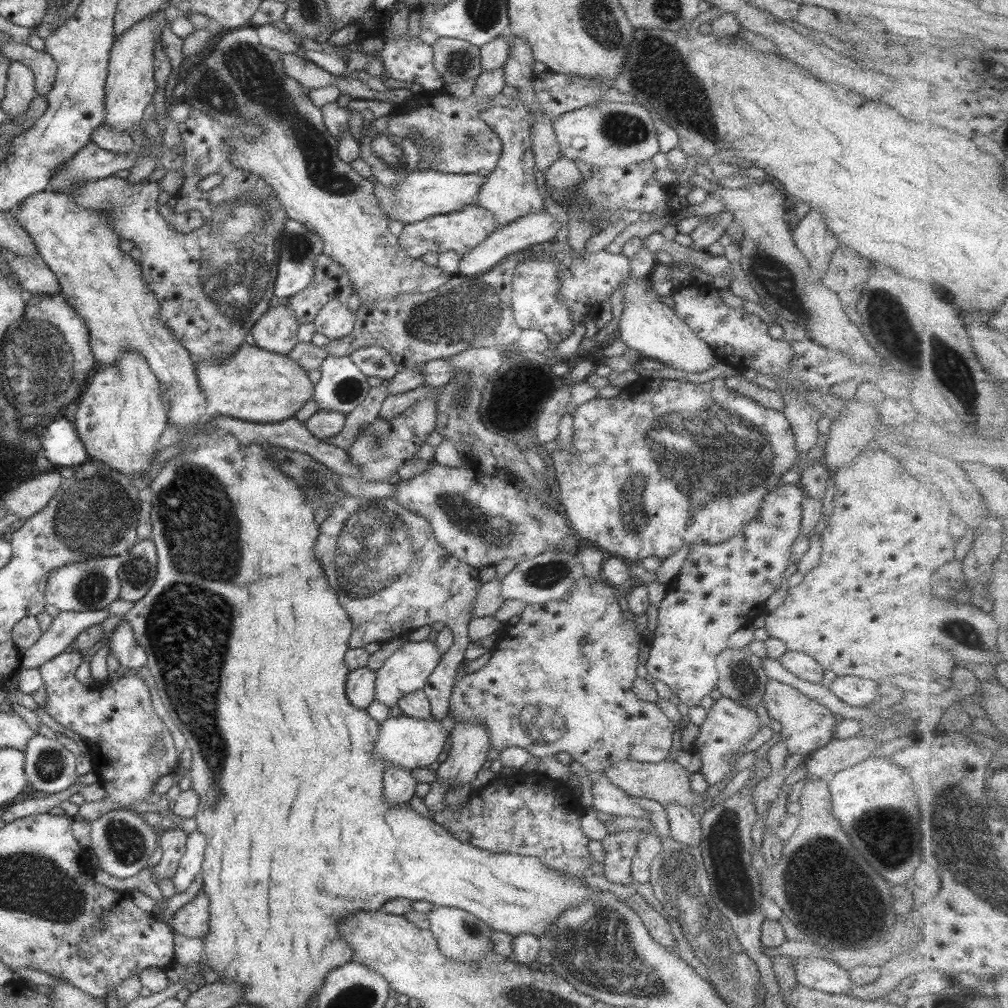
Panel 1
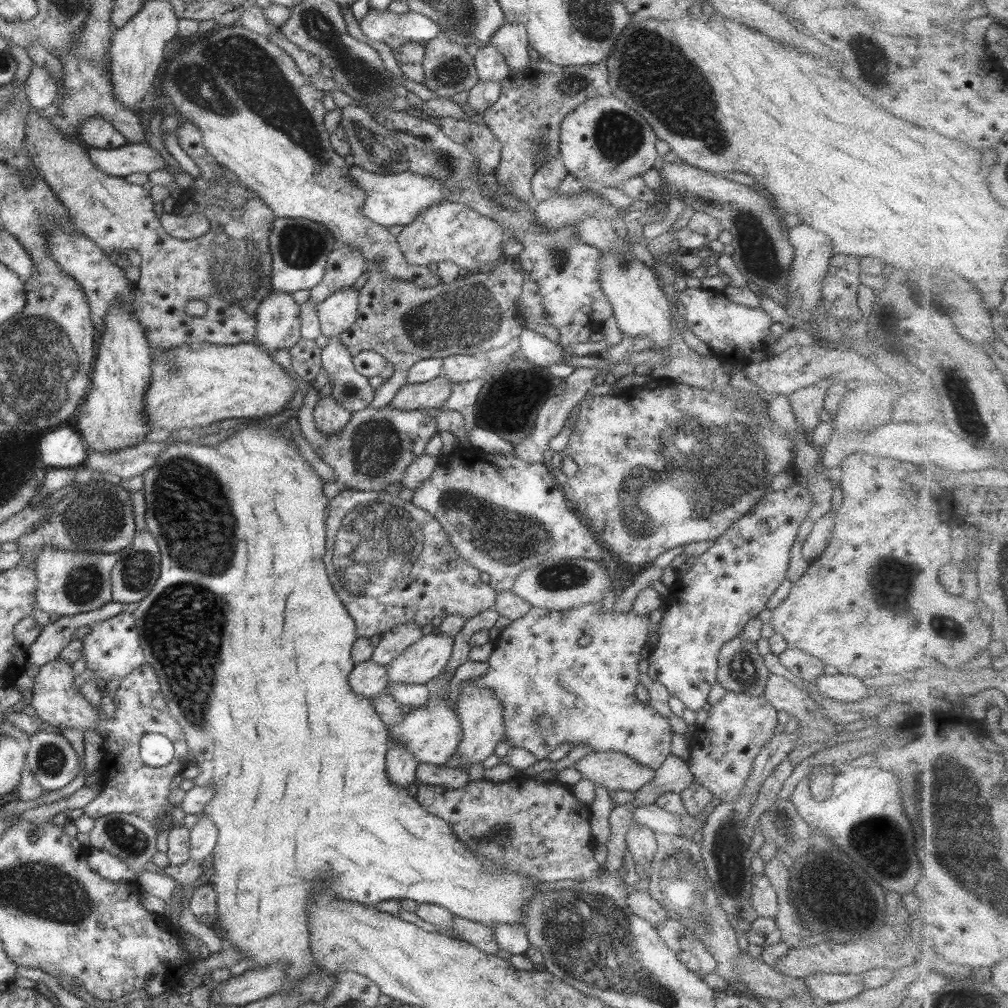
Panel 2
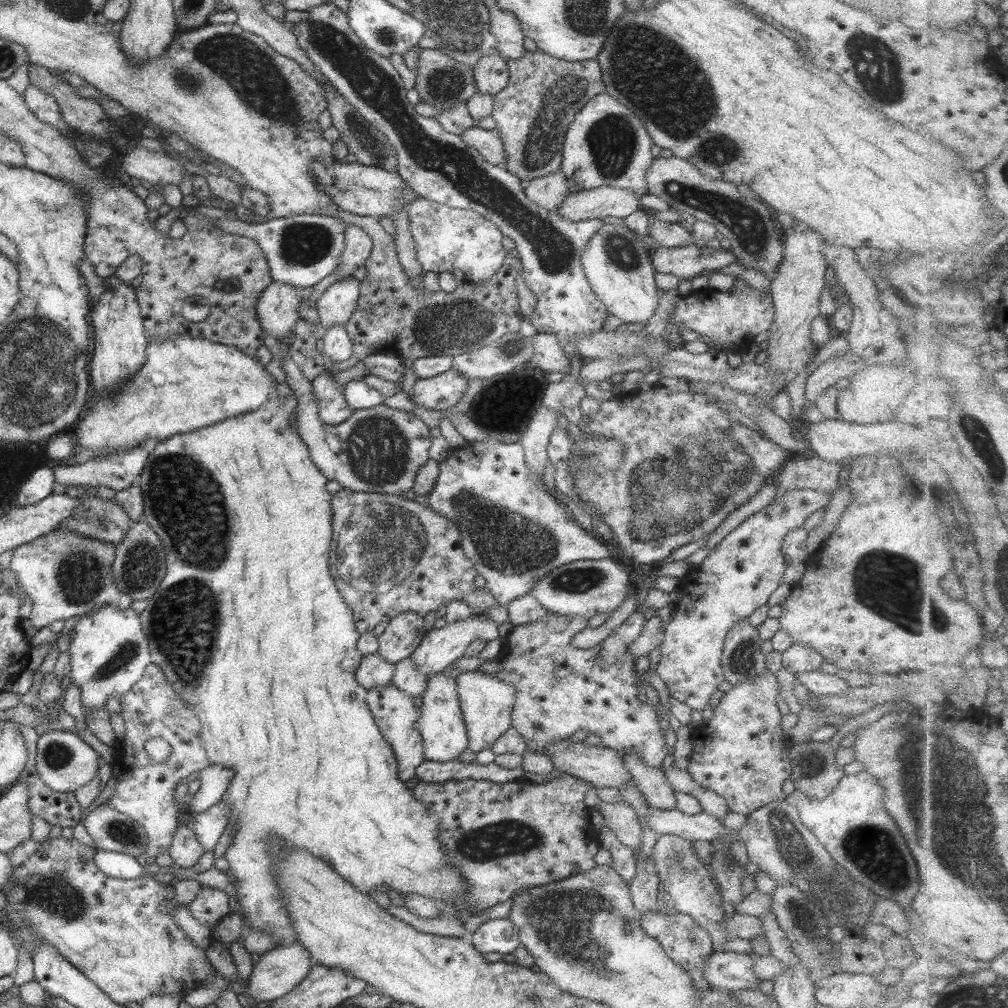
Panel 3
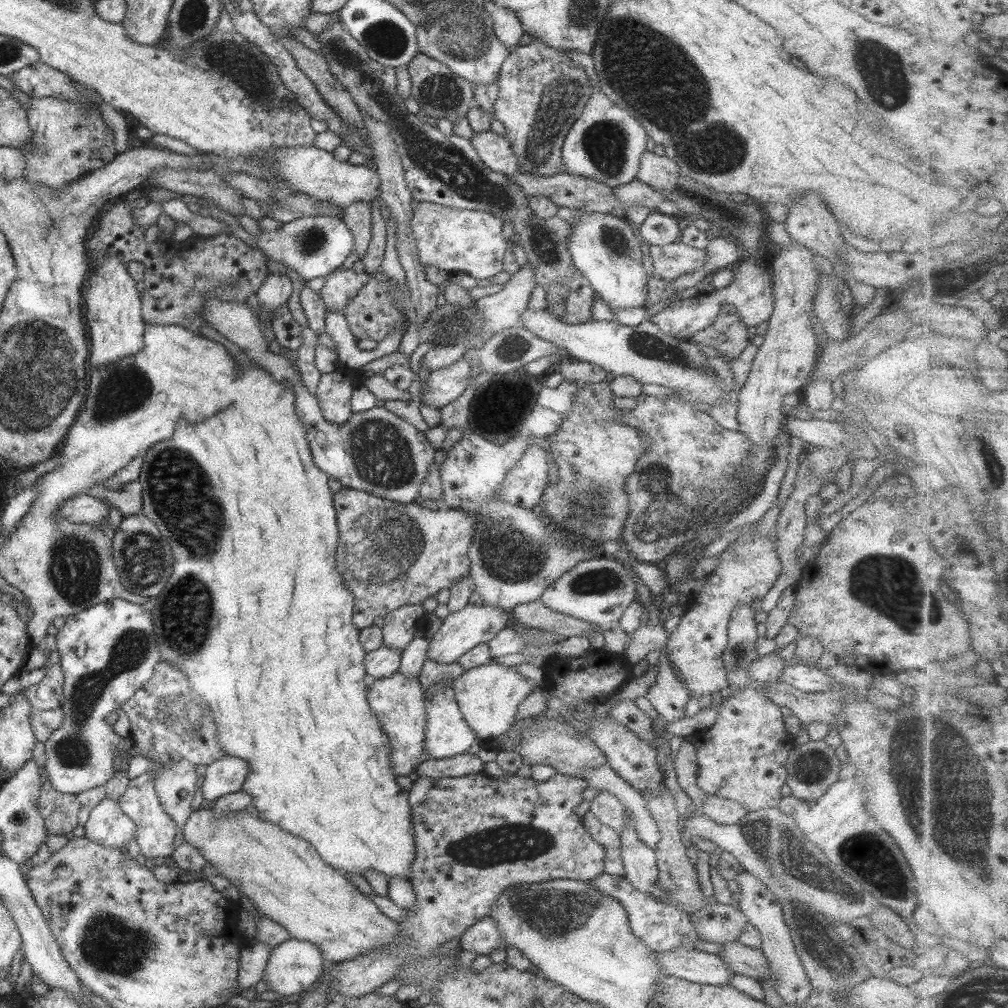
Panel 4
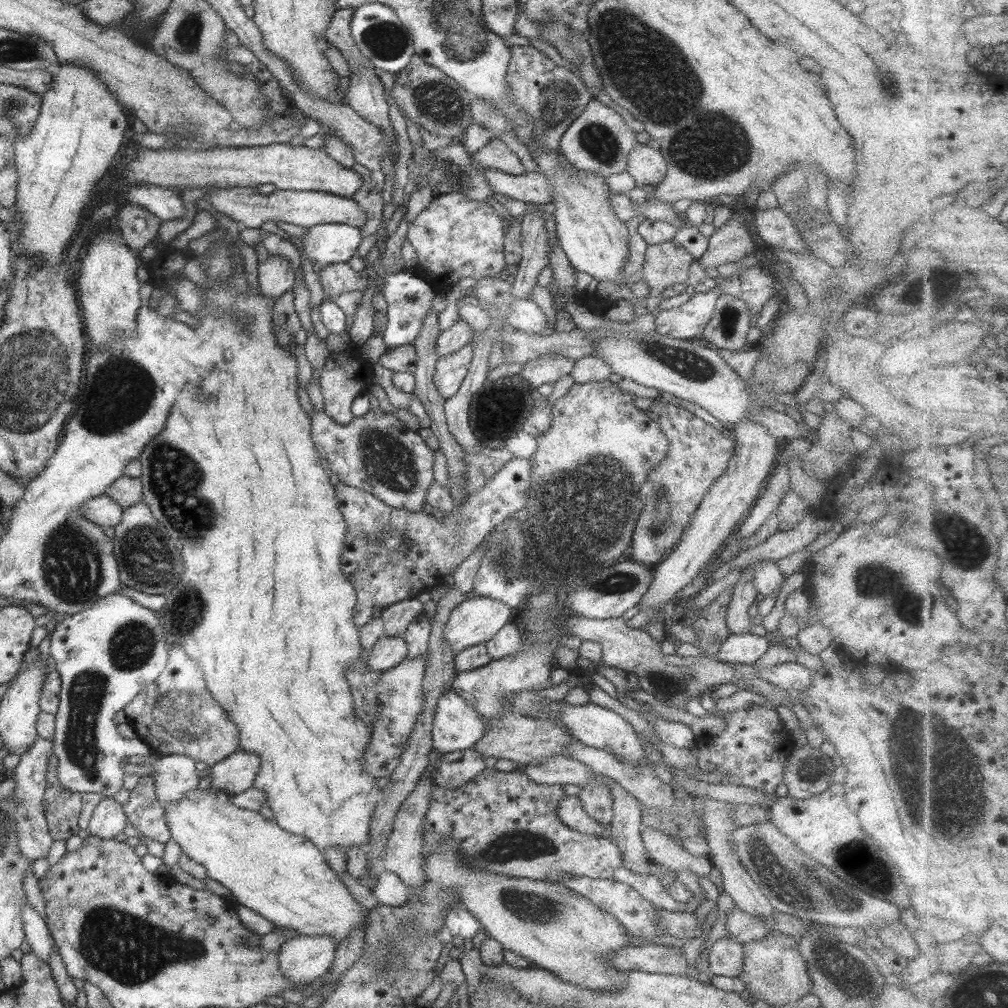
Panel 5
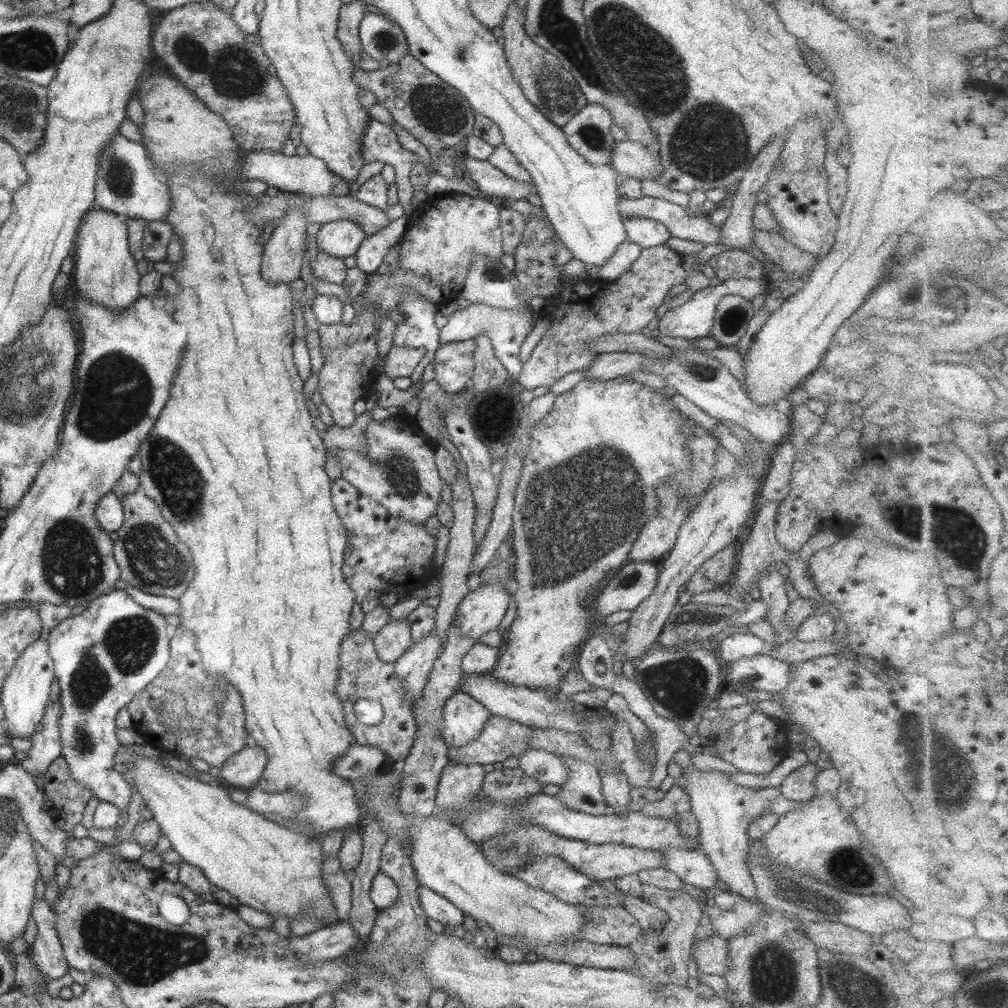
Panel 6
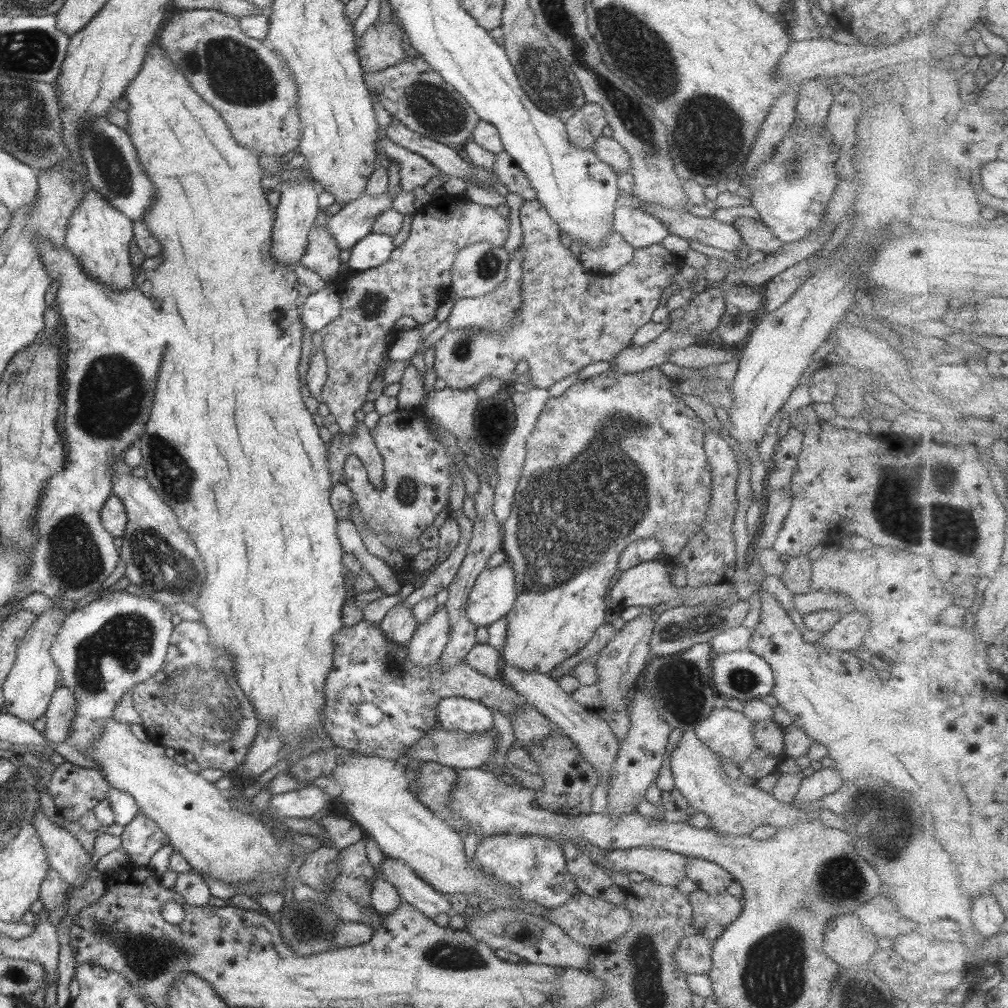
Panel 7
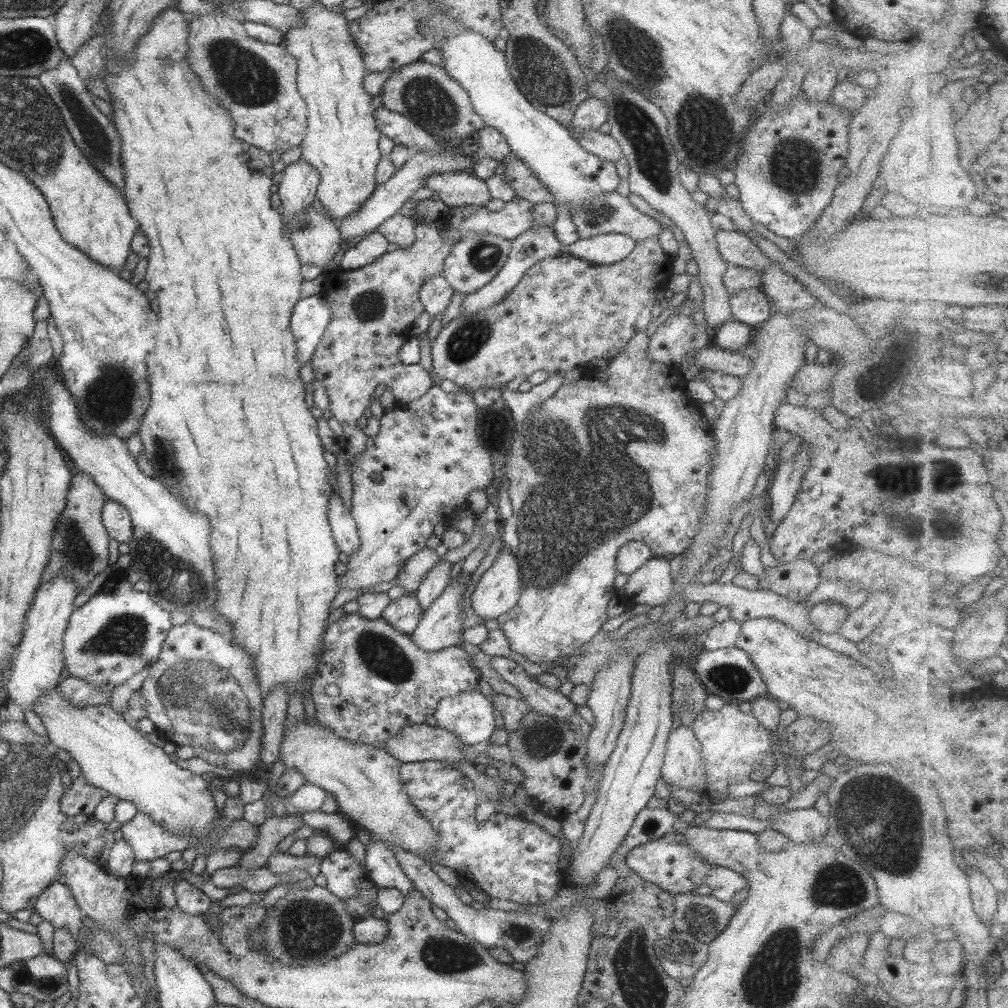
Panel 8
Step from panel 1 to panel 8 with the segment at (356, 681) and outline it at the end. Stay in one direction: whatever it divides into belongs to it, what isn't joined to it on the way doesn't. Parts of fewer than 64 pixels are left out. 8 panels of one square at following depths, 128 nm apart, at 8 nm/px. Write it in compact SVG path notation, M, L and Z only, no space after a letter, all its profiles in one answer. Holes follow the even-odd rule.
M406 593L393 599L382 611L381 617L401 633L411 635L419 625L423 610L415 594Z

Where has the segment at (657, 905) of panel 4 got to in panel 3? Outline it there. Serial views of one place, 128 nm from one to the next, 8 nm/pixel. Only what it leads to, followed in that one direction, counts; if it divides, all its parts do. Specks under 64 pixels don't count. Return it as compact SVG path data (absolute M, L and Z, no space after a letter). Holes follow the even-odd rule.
M656 911L646 912L646 914L641 914L641 916L640 925L642 925L642 930L648 934L648 937L658 942L658 945L662 947L670 960L674 961L676 965L680 965L682 969L687 970L695 988L711 988L702 974L708 956L713 953L712 940L708 932L686 914L668 915Z

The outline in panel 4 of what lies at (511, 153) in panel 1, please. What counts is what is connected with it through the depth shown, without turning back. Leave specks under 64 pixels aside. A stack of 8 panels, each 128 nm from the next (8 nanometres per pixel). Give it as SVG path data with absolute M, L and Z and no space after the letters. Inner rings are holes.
M533 38L528 45L512 46L508 58L502 64L502 69L497 78L499 93L495 102L496 120L500 120L505 126L507 139L518 157L520 173L539 174L542 176L555 175L562 172L561 163L562 147L568 131L580 118L588 99L592 96L593 88L588 84L588 77L582 68L576 68L572 60L564 53L546 46L538 38Z

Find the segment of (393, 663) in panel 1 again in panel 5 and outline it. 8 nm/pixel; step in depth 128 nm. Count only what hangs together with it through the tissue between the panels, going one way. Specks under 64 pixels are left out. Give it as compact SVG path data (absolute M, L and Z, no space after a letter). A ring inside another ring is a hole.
M485 596L470 597L456 606L447 622L444 636L457 654L465 648L486 644L513 616L502 601Z

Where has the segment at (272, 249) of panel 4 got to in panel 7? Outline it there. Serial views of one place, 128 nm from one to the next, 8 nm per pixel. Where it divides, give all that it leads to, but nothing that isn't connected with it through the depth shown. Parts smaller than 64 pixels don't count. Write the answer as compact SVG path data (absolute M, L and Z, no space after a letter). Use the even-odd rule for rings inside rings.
M388 190L380 196L368 196L368 194L361 195L358 199L346 204L339 212L328 218L326 228L329 233L336 239L340 250L351 249L359 240L368 236L373 232L374 223L377 218L385 213L385 210L392 208L392 203L395 199L395 194L390 194Z

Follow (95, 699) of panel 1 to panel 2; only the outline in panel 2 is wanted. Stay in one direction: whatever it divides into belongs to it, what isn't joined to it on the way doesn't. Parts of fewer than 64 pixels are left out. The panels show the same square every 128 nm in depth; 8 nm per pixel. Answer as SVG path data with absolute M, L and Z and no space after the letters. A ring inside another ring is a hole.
M61 658L39 667L34 679L30 706L36 710L36 716L44 722L63 728L80 728L82 731L93 730L105 740L105 755L98 772L102 776L99 795L83 809L86 816L97 819L107 814L134 814L149 822L159 833L166 823L162 821L169 815L174 804L170 803L170 784L172 778L180 775L190 763L194 763L192 752L182 727L175 721L168 703L158 684L154 667L144 663L125 677L113 697L116 705L114 719L107 719L102 711L94 708L75 688L77 680L72 671L72 662ZM148 733L167 736L175 746L175 758L165 767L146 766L141 759L139 748L141 738Z

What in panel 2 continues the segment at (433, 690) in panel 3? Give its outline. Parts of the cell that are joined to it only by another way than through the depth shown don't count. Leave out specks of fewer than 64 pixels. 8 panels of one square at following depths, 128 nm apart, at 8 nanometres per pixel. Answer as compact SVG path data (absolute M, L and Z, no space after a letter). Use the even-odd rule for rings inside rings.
M494 608L485 610L467 620L462 630L455 636L452 658L450 658L450 662L447 664L448 681L453 679L456 670L458 670L458 666L462 666L464 662L468 662L469 652L471 651L471 647L469 646L471 636L482 628L491 629L494 627L500 615L501 614ZM429 693L427 701L410 713L404 720L389 728L390 741L404 745L419 763L440 766L456 757L458 745L463 737L462 725L457 711L454 711L450 697Z

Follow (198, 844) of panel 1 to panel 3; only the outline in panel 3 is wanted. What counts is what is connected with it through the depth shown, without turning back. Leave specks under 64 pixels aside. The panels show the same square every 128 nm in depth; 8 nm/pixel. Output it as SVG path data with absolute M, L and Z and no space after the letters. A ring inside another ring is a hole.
M219 801L204 812L189 815L187 823L206 851L214 850L218 844L220 836L224 834L223 830L228 826L231 812L232 809Z

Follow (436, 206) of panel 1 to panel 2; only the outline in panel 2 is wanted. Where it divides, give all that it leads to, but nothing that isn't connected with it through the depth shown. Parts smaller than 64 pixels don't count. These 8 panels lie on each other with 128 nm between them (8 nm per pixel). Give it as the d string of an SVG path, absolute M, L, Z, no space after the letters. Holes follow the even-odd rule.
M356 165L349 168L349 175L366 195L364 206L361 207L362 214L380 226L409 225L410 221L426 207L446 202L443 186L439 184L439 180L431 176L420 176L410 171L376 174Z

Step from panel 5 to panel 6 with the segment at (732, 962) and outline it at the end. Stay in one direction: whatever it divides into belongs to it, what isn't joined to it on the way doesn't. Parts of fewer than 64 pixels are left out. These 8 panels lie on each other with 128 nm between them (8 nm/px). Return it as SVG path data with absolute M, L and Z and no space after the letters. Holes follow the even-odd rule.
M720 935L707 936L698 940L692 949L692 958L698 967L698 970L708 974L711 977L724 974L728 969L728 940Z

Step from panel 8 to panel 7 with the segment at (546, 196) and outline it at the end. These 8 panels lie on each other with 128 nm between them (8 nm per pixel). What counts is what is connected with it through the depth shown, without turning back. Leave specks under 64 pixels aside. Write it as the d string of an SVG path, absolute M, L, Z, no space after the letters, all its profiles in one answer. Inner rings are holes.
M505 150L495 155L492 173L497 176L502 191L516 194L524 201L537 200L536 190L528 180L526 173L518 168L515 160Z

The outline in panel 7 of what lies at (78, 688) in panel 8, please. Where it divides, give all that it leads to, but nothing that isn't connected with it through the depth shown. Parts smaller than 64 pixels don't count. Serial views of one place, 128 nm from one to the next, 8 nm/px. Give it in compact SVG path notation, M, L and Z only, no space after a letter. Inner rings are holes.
M68 687L57 688L54 691L50 704L43 714L47 717L44 734L51 746L55 742L68 741L69 727L77 712L76 706L77 700Z

